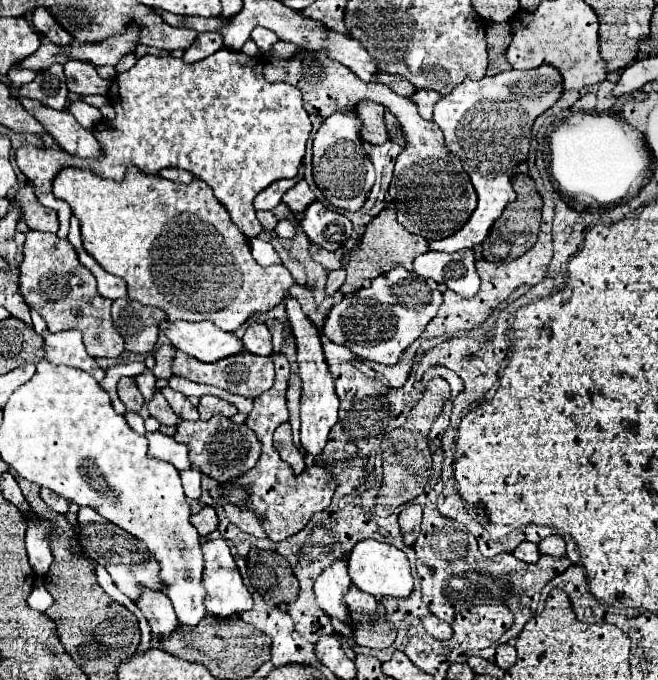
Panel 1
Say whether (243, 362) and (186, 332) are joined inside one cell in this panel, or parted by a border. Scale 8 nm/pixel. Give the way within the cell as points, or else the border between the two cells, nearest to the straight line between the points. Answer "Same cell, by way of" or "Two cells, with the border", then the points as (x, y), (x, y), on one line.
Two cells, with the border (177, 350), (183, 351), (204, 363), (215, 363), (247, 350)

